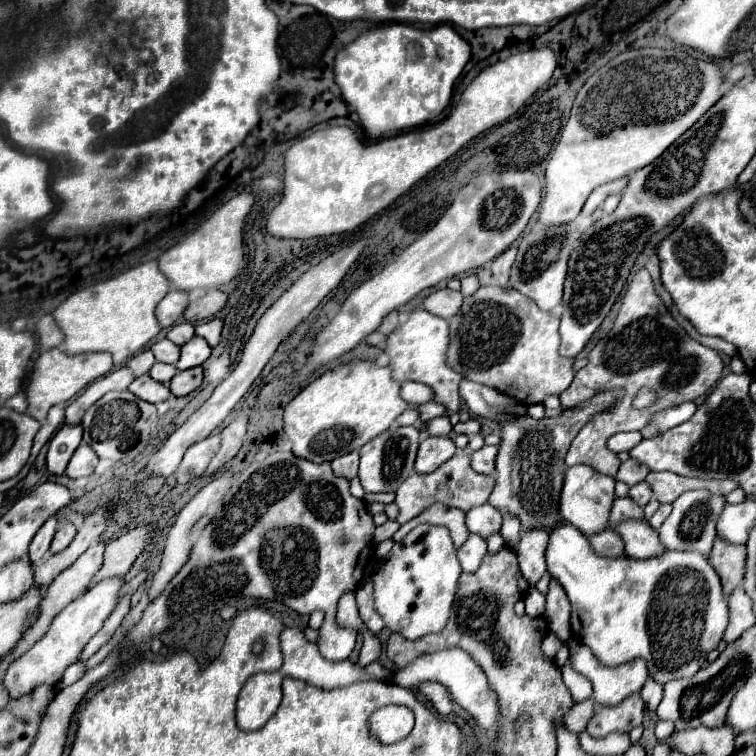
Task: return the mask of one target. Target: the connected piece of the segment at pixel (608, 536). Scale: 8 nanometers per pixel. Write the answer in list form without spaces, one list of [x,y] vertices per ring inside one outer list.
[[[602,530],[598,534],[592,534],[590,538],[590,546],[598,556],[624,556],[624,546],[620,536],[612,530]]]

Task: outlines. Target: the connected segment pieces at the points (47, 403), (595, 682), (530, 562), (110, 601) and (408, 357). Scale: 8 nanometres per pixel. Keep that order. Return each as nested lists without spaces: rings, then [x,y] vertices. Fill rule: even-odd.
[[[58,348],[46,350],[42,352],[36,362],[34,368],[30,372],[28,384],[26,384],[26,396],[28,396],[28,414],[32,418],[36,418],[38,422],[42,422],[48,414],[48,410],[54,404],[60,402],[68,402],[70,398],[74,398],[82,388],[86,388],[90,382],[94,382],[100,376],[106,376],[112,370],[112,358],[108,354],[76,354],[76,356],[68,356]]]
[[[574,638],[568,640],[568,646],[574,670],[592,682],[592,698],[602,706],[614,706],[622,702],[626,696],[638,692],[648,678],[648,668],[642,658],[620,664],[620,668],[606,668],[594,658],[588,646],[576,644]]]
[[[520,530],[520,540],[514,546],[514,552],[518,556],[520,572],[530,586],[534,586],[546,572],[546,562],[544,562],[546,544],[548,544],[546,530]]]
[[[108,578],[104,582],[98,582],[94,588],[84,592],[80,598],[72,600],[56,618],[52,620],[48,632],[44,638],[40,638],[26,654],[16,658],[6,670],[4,676],[4,688],[10,698],[22,698],[24,694],[30,694],[36,686],[48,684],[56,686],[64,674],[64,670],[76,662],[82,648],[88,644],[88,640],[102,628],[108,614],[118,604],[118,590],[122,586],[122,578]]]
[[[422,308],[414,310],[406,324],[402,324],[398,330],[394,330],[386,338],[384,352],[390,358],[392,366],[392,378],[398,382],[414,380],[428,384],[434,390],[434,402],[440,402],[448,408],[448,416],[460,410],[460,396],[458,396],[458,382],[462,376],[454,372],[450,366],[446,366],[446,350],[448,350],[448,322],[444,318],[438,318]]]

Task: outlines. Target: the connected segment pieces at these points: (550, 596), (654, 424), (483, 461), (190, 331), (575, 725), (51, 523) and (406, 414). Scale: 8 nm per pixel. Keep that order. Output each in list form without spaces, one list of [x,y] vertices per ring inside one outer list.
[[[550,580],[550,588],[546,594],[546,612],[544,618],[548,622],[548,628],[562,640],[566,642],[570,638],[570,602],[560,586],[558,580]]]
[[[682,404],[682,406],[676,406],[676,408],[668,408],[668,410],[662,410],[662,412],[656,412],[650,420],[650,424],[642,430],[642,436],[644,438],[650,438],[650,436],[658,436],[660,432],[666,432],[678,424],[682,424],[684,420],[688,420],[688,416],[696,410],[698,406],[696,404]]]
[[[484,446],[480,450],[476,450],[472,454],[472,468],[480,474],[494,474],[496,470],[496,454],[498,454],[498,448],[496,446]]]
[[[188,322],[174,324],[174,326],[168,330],[168,334],[166,334],[166,338],[172,340],[174,344],[178,344],[178,346],[182,346],[184,342],[188,342],[192,336],[194,336],[194,326],[188,324]]]
[[[588,698],[586,702],[580,702],[580,704],[574,704],[570,708],[570,712],[564,716],[564,724],[570,732],[574,734],[580,734],[586,730],[588,722],[592,720],[592,714],[596,712],[596,706],[594,706],[594,700]]]
[[[56,516],[48,518],[42,524],[42,528],[36,532],[36,536],[32,538],[30,550],[28,550],[28,558],[30,558],[32,564],[36,564],[36,562],[40,562],[42,558],[48,556],[48,548],[50,548],[50,542],[54,538],[54,532],[56,532],[56,522],[58,522]]]
[[[408,408],[408,410],[404,410],[400,416],[398,416],[398,424],[400,426],[412,426],[412,424],[416,424],[416,420],[420,418],[420,412],[416,410],[416,408]]]

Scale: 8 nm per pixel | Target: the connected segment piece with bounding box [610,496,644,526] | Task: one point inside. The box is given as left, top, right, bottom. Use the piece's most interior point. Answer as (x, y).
(623, 508)

